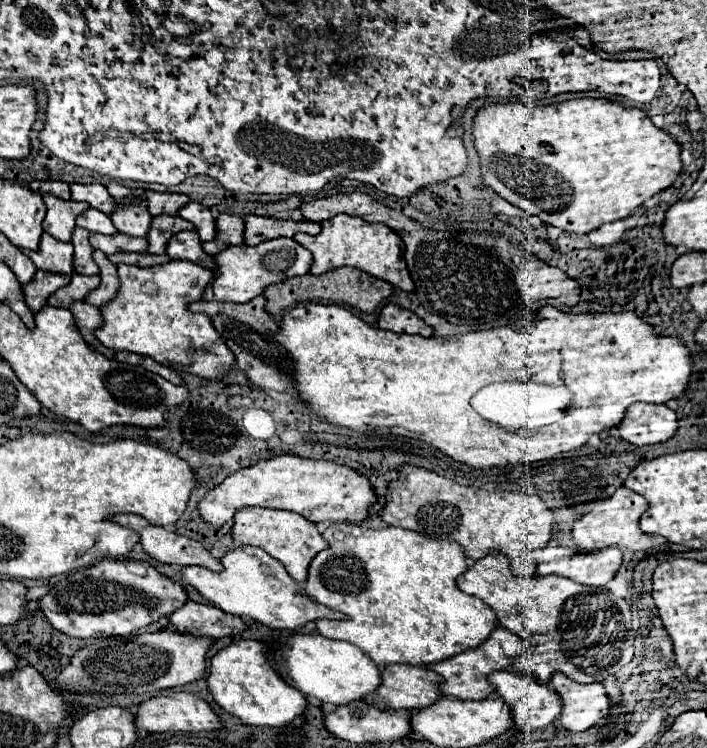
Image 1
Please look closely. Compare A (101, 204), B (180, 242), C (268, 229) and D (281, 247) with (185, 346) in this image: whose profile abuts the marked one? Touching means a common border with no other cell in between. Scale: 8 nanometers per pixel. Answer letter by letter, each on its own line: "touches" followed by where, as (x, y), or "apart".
A: apart
B: touches (189, 260)
C: apart
D: touches (207, 285)

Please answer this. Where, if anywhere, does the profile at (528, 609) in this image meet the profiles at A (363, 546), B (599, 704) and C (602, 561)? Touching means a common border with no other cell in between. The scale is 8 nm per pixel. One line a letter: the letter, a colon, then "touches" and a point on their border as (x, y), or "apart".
A: touches (475, 596)
B: touches (571, 679)
C: touches (581, 583)

